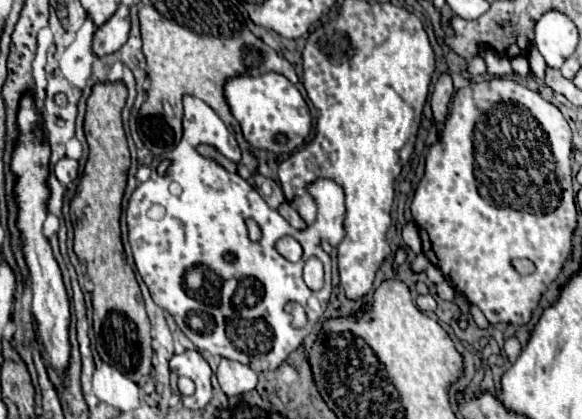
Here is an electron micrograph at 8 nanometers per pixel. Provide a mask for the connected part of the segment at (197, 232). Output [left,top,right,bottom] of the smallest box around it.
[126,95,345,371]

